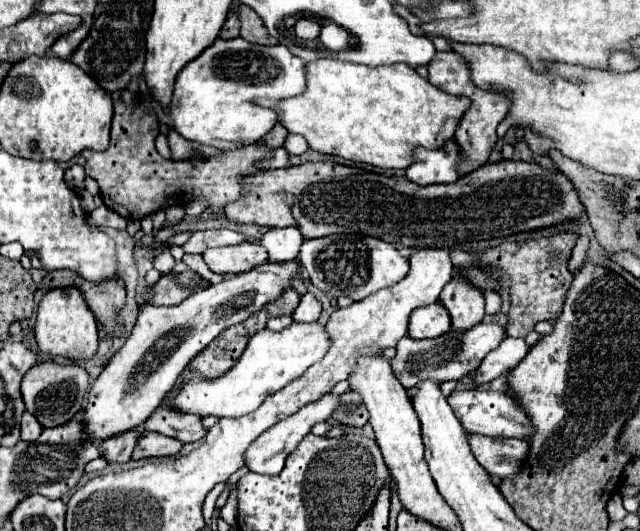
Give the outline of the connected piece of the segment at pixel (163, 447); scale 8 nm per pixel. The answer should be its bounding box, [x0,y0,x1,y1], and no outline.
[131,432,181,460]

